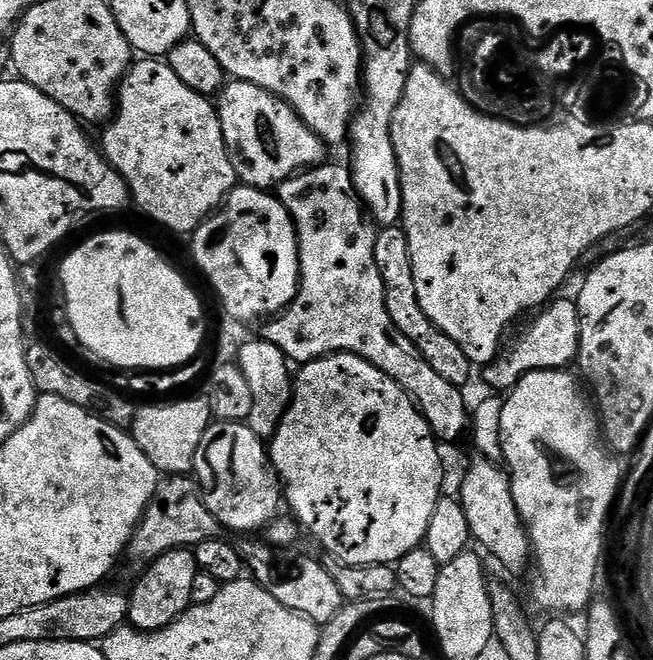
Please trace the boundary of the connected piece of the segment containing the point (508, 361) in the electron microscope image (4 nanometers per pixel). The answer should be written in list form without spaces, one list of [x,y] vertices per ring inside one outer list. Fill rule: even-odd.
[[[553,299],[539,313],[541,316],[513,342],[508,356],[501,355],[483,369],[484,380],[492,387],[489,389],[500,394],[507,393],[527,372],[564,370],[571,360],[573,363],[577,359],[580,350],[580,312],[576,309],[575,299],[560,299]]]

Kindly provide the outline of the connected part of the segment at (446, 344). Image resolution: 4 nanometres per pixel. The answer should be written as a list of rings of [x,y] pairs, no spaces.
[[[384,226],[379,231],[375,233],[374,262],[378,266],[382,278],[386,310],[390,314],[390,322],[394,322],[397,330],[406,334],[406,338],[410,338],[410,342],[414,342],[414,346],[422,354],[422,358],[426,358],[426,362],[430,362],[430,367],[440,377],[446,378],[446,382],[450,382],[455,388],[463,389],[464,383],[471,378],[472,372],[474,372],[474,366],[470,362],[470,358],[466,358],[462,346],[458,346],[458,342],[454,342],[454,338],[450,338],[445,332],[438,330],[438,326],[434,326],[434,322],[430,322],[430,318],[426,318],[426,310],[422,310],[422,302],[418,302],[418,290],[414,290],[410,242],[406,238],[403,227]]]

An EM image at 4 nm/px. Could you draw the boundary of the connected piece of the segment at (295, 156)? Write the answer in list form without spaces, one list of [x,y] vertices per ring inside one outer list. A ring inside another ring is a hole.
[[[229,79],[218,96],[222,138],[239,183],[250,188],[275,189],[309,168],[325,163],[322,137],[280,96],[245,80]]]

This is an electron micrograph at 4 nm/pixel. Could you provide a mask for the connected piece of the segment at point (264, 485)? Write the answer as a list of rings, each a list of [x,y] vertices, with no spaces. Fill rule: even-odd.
[[[214,422],[202,434],[202,442],[198,446],[196,455],[196,467],[194,469],[194,479],[202,493],[204,505],[214,514],[214,518],[220,524],[221,529],[236,534],[256,534],[260,528],[267,529],[273,520],[277,519],[276,512],[282,508],[282,485],[275,473],[270,470],[270,456],[266,451],[265,441],[250,430],[247,423],[225,424],[223,422]]]

